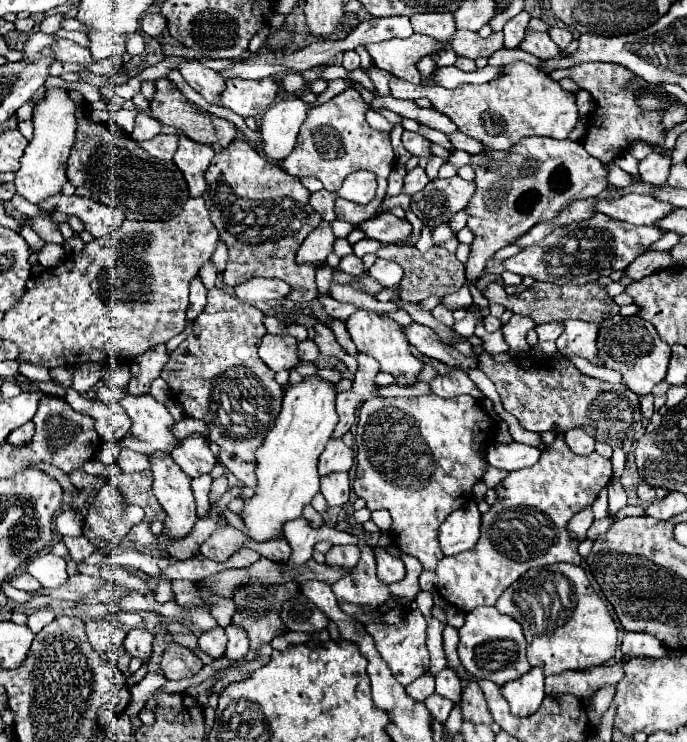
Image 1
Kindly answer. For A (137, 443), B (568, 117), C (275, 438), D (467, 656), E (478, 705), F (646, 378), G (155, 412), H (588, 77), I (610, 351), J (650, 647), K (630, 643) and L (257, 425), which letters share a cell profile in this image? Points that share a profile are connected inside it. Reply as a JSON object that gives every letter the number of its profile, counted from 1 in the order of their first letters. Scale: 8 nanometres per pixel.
{"A":1,"B":2,"C":3,"D":4,"E":5,"F":6,"G":1,"H":7,"I":6,"J":8,"K":8,"L":9}

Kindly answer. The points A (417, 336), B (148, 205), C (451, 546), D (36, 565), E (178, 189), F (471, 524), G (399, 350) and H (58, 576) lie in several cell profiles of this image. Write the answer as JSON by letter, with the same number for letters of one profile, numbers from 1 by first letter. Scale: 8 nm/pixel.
{"A":1,"B":2,"C":3,"D":4,"E":2,"F":3,"G":5,"H":4}

